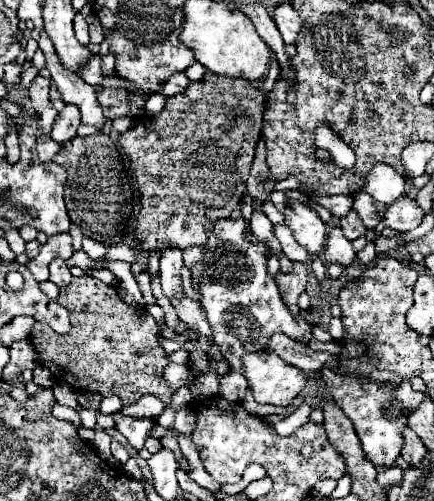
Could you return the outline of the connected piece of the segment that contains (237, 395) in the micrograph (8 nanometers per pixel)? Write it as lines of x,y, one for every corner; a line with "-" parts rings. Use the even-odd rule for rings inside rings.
232,372
232,376
226,376
226,374
216,374
216,376
218,376
218,382
220,382
218,396
228,400
228,402
242,402
242,398
248,390
244,376
240,372

